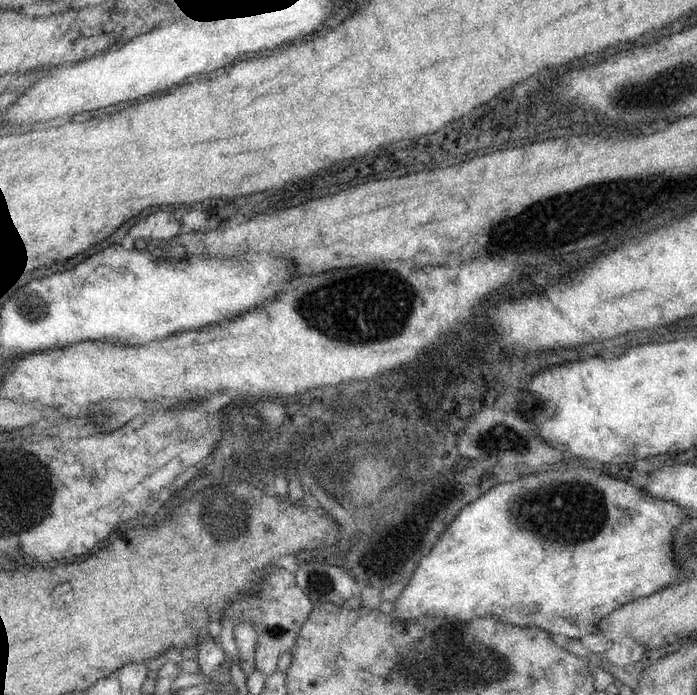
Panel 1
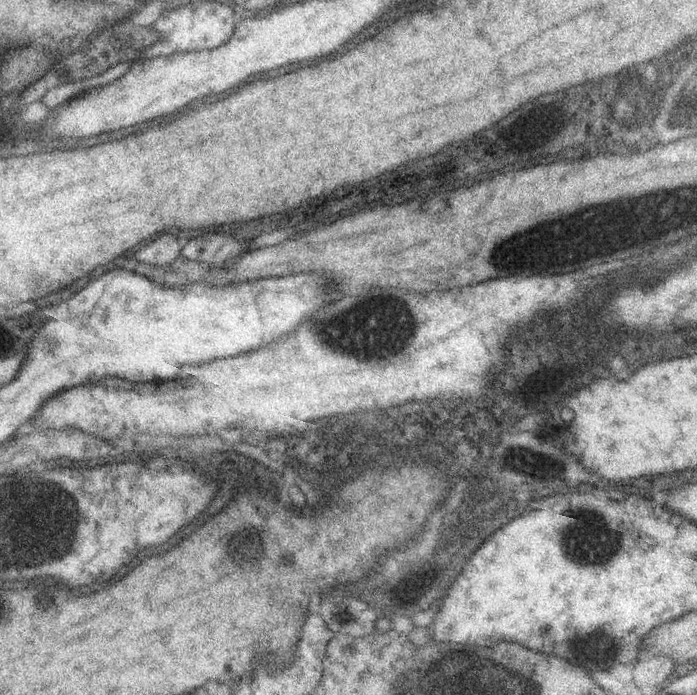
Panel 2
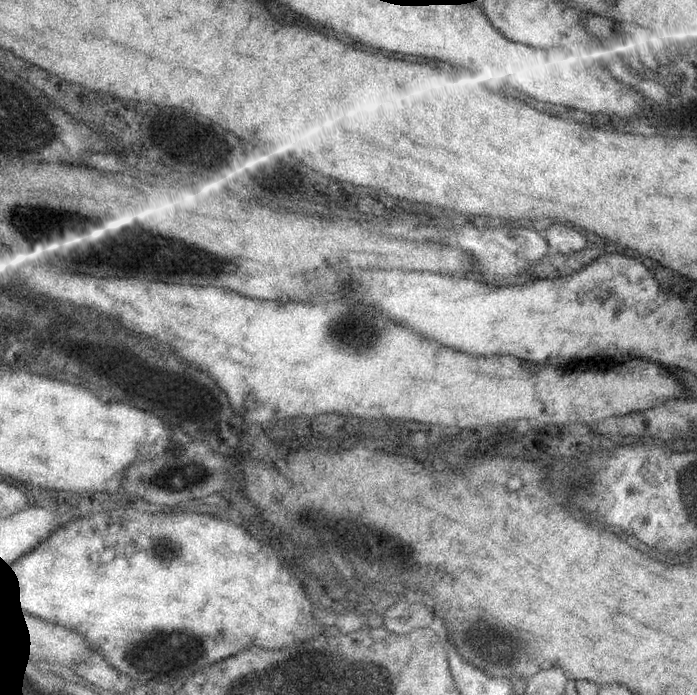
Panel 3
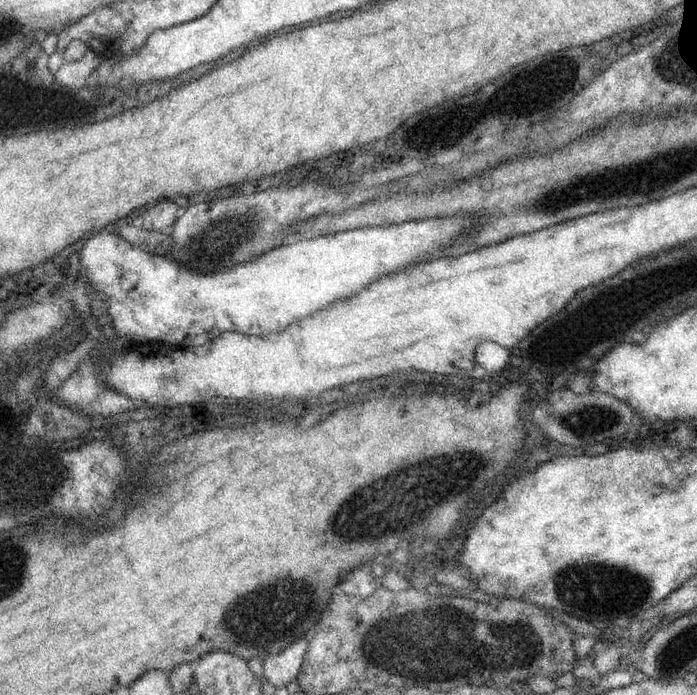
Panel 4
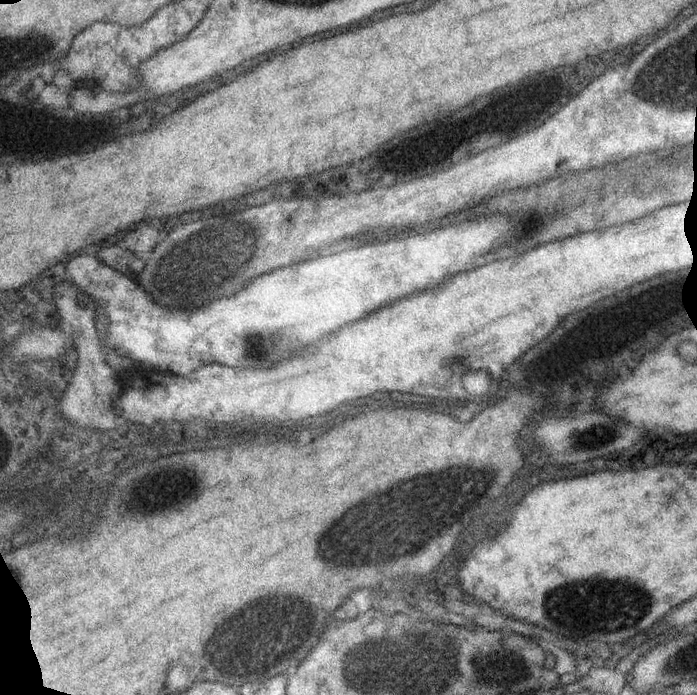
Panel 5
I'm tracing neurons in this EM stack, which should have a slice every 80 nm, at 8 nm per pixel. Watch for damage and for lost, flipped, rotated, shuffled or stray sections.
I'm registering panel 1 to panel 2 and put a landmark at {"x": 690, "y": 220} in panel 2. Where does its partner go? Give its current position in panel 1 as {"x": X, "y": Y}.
{"x": 687, "y": 199}

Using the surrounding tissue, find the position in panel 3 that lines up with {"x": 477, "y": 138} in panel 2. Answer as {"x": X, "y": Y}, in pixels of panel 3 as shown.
{"x": 251, "y": 149}

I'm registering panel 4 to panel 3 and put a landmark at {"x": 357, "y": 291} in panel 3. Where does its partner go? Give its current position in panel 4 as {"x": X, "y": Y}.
{"x": 372, "y": 252}

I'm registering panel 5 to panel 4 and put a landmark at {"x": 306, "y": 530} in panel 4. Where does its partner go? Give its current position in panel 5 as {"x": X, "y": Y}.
{"x": 291, "y": 554}

